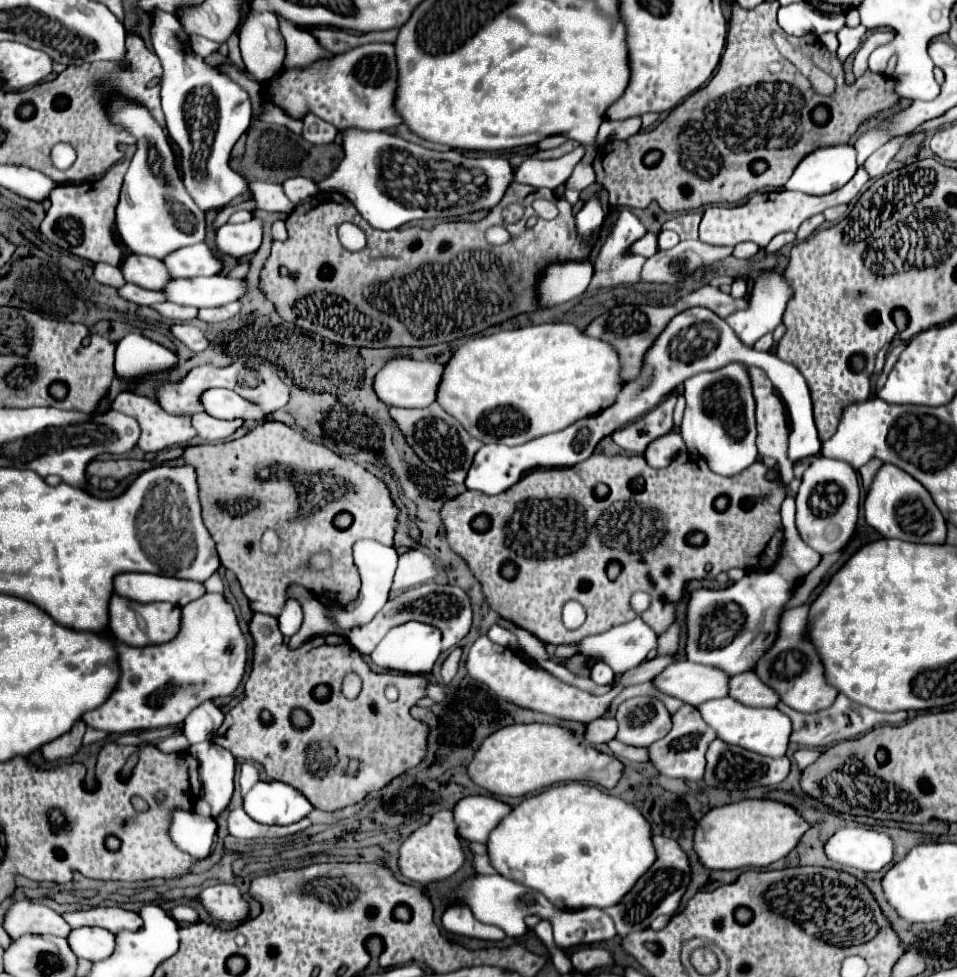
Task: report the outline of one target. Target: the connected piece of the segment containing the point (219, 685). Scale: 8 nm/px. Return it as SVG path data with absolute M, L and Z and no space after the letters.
M205 594L181 608L181 630L173 642L163 642L163 646L123 646L121 640L113 638L115 652L119 658L119 680L109 694L109 698L97 706L97 710L89 710L83 714L83 722L91 728L109 732L109 734L125 734L129 730L151 730L181 724L187 714L199 706L203 700L211 700L217 696L229 696L237 684L241 682L245 660L247 660L247 642L237 626L235 612L231 604L221 594Z

